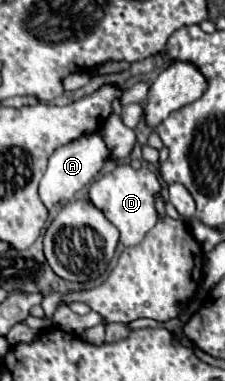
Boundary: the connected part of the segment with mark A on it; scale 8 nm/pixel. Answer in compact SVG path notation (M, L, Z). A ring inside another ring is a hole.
M103 130L79 136L77 140L57 148L57 152L53 152L53 156L49 158L47 172L45 172L45 176L41 178L41 184L39 184L39 196L41 196L43 204L47 208L53 208L61 200L63 202L71 202L71 198L81 188L85 188L89 182L93 182L93 178L101 172L103 164L109 158L111 158L111 148L107 148L107 144L103 140Z

